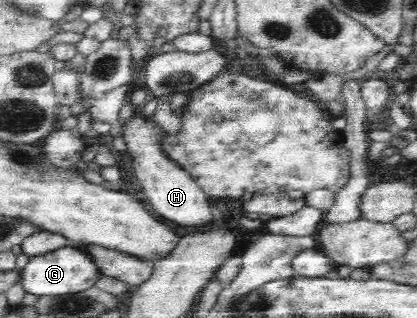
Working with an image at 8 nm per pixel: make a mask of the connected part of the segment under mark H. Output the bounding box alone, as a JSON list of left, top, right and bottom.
[124,117,215,228]

